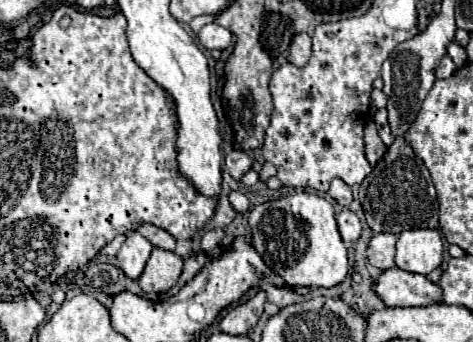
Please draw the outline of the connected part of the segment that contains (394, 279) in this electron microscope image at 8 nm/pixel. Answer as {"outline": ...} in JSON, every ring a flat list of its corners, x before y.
{"outline":[[398,267,386,269,378,279,374,291,386,307,426,307,442,299,442,289,426,275,410,273]]}

